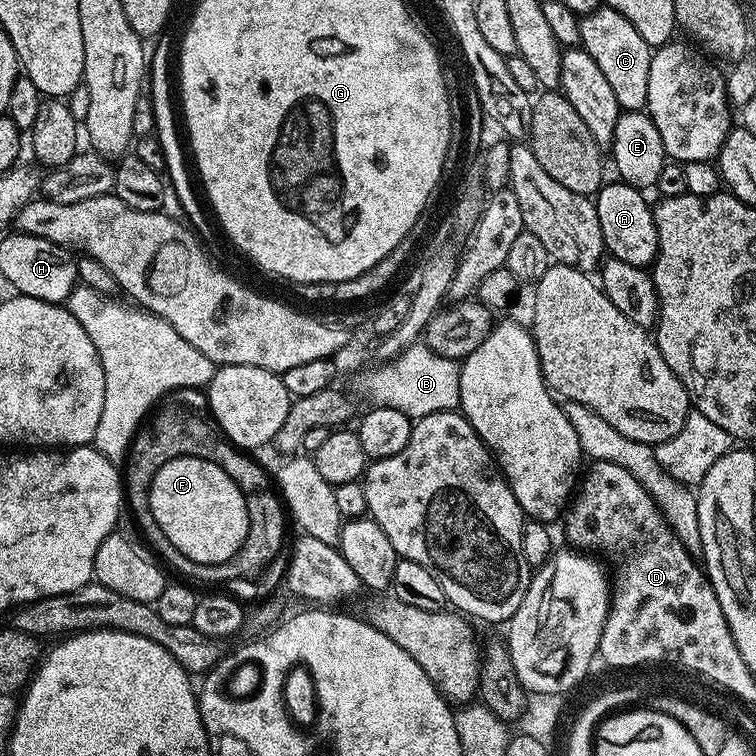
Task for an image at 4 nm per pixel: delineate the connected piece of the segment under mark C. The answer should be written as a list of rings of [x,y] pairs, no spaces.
[[[601,6],[592,12],[580,16],[579,47],[598,62],[606,83],[614,90],[621,111],[643,111],[648,106],[650,90],[650,62],[654,49],[648,45],[646,38],[618,14],[618,10]]]

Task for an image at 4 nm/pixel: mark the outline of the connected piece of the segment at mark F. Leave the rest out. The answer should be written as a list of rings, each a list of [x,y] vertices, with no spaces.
[[[180,456],[171,458],[154,474],[150,482],[148,512],[158,522],[159,529],[170,540],[175,549],[180,550],[187,558],[196,563],[225,563],[239,554],[243,540],[247,538],[247,495],[222,470],[222,466],[214,466],[214,462],[206,462],[202,458]]]

